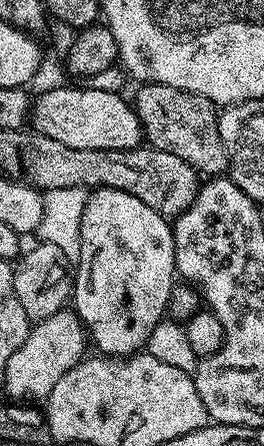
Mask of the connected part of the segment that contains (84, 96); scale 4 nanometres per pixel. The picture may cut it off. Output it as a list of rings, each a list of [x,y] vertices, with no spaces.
[[[48,88],[35,97],[30,113],[30,124],[35,131],[62,142],[62,146],[74,146],[74,150],[130,150],[141,147],[144,128],[136,117],[136,109],[123,100],[120,92],[107,92],[85,88]]]

